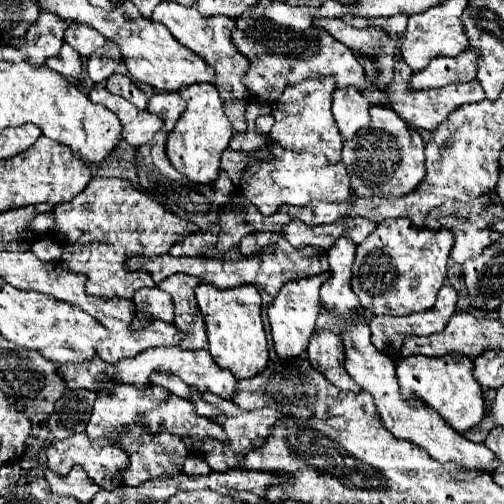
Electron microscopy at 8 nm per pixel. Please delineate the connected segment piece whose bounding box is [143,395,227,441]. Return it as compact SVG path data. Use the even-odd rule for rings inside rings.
M171 395L165 407L153 409L143 417L143 423L149 425L151 433L169 431L179 437L193 437L193 439L205 439L213 437L219 441L225 441L227 435L215 421L199 417L189 405L189 401Z

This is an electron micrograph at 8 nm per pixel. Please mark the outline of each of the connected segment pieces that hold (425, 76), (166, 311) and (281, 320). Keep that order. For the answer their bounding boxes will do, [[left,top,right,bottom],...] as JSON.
[[409,49,477,89],[129,287,173,331],[267,273,329,359]]

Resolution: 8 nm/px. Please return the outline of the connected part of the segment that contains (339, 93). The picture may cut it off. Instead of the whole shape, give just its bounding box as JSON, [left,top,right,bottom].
[333,89,369,141]

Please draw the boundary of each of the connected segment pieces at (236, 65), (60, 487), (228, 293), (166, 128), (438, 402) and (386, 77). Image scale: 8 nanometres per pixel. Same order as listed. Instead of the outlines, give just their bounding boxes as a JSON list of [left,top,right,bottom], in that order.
[[151,1,249,101],[45,467,101,503],[195,283,269,379],[147,93,183,133],[397,353,485,433],[319,19,401,85]]

